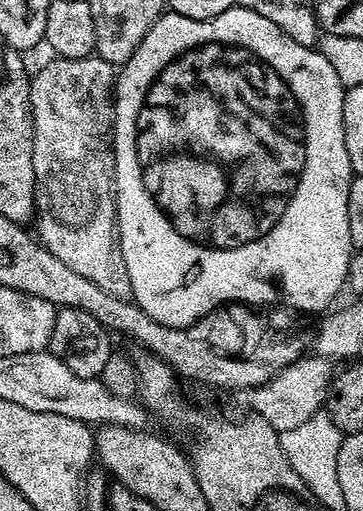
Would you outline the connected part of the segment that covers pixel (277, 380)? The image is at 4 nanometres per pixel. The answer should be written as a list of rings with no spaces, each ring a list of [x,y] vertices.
[[[307,354],[297,359],[288,369],[281,371],[276,377],[272,377],[264,385],[250,388],[245,396],[249,410],[259,415],[268,425],[272,425],[278,432],[296,429],[296,425],[304,425],[308,417],[319,414],[323,410],[326,401],[326,391],[330,388],[330,381],[336,371],[331,360],[323,359],[321,355]]]

